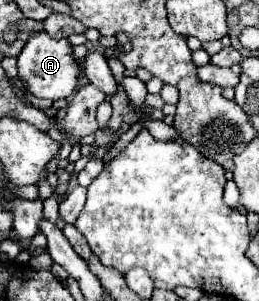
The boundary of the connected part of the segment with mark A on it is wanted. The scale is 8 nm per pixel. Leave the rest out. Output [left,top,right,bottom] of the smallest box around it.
[17,31,79,101]

